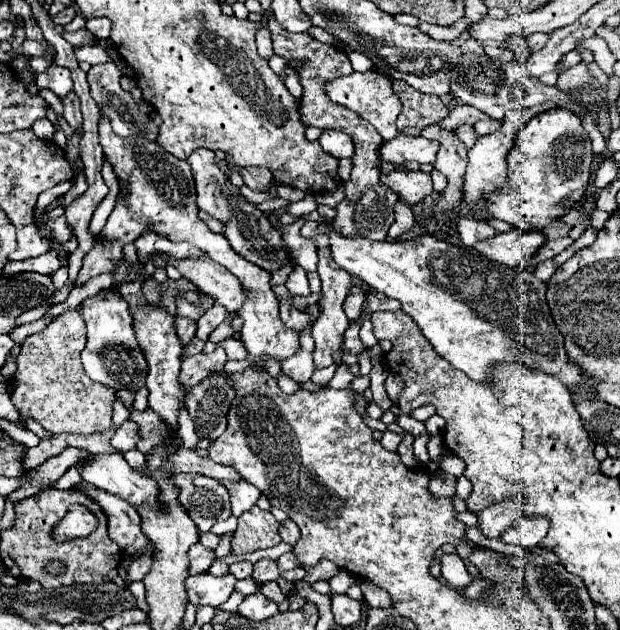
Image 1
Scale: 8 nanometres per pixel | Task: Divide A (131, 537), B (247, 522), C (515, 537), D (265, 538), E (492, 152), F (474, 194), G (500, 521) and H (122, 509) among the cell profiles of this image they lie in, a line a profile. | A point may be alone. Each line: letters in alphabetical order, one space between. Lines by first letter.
A H
B D
C
E F
G

